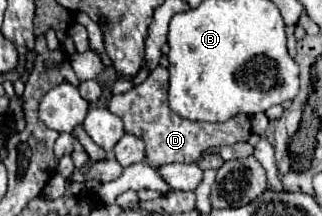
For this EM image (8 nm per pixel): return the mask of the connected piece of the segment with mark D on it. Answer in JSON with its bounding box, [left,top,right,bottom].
[111,67,251,167]

